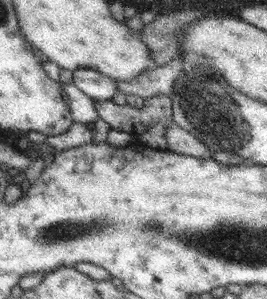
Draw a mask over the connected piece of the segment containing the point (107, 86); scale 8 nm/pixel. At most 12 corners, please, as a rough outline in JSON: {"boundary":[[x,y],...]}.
{"boundary":[[86,67],[71,84],[96,102],[118,92],[114,80]]}

